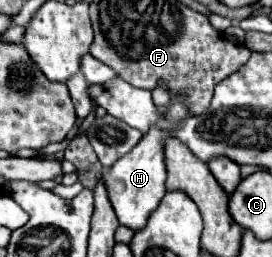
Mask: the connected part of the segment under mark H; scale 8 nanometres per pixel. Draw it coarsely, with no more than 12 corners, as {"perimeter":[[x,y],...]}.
{"perimeter":[[152,126],[104,182],[122,226],[140,230],[166,194],[164,144]]}

